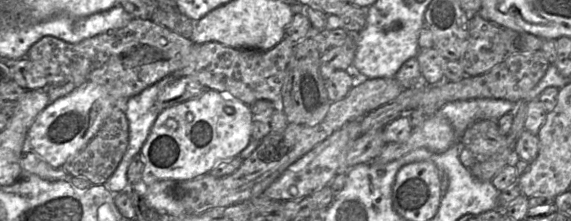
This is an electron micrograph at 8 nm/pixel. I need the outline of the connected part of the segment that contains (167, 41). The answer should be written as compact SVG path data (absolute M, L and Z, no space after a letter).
M133 19L125 27L71 44L46 36L29 50L27 58L46 79L48 87L61 86L77 74L102 85L114 99L115 107L126 110L128 99L182 68L182 57L194 43L151 20Z

